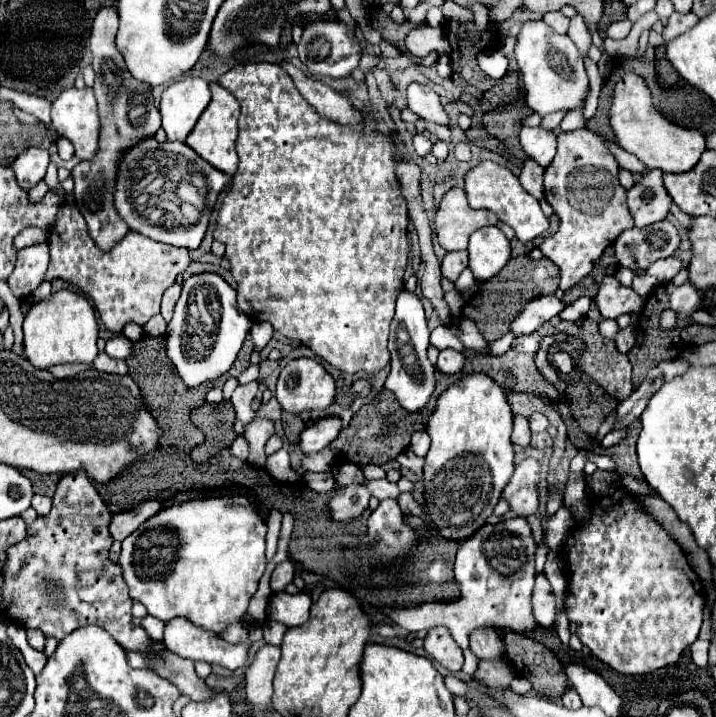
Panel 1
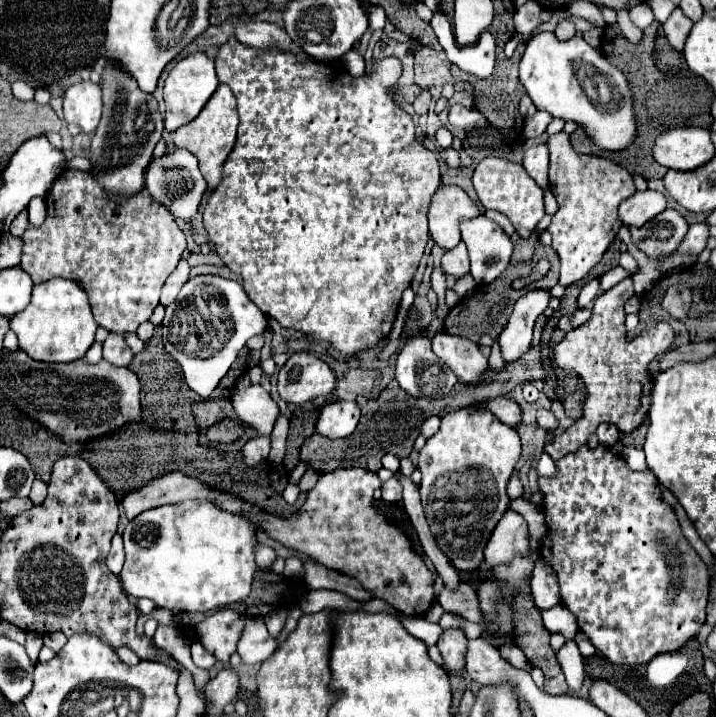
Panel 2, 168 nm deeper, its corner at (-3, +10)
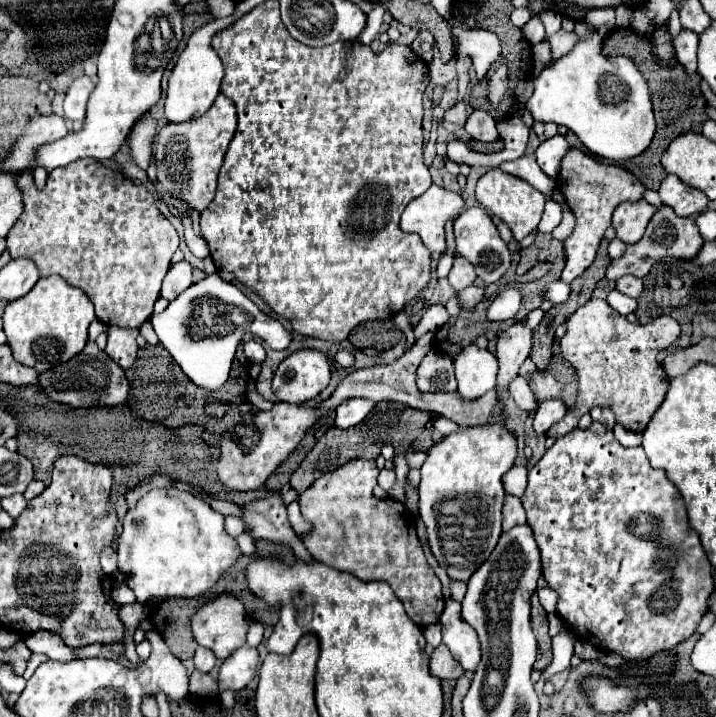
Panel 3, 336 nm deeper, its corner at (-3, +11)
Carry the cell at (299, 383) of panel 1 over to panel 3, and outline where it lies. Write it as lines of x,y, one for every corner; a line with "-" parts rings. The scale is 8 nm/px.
299,350
277,366
271,390
279,402
303,404
325,390
329,378
329,360
319,350

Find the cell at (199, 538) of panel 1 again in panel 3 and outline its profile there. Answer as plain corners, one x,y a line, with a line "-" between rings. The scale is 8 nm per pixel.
161,488
147,492
123,518
123,532
117,538
119,570
125,574
127,586
135,592
137,602
145,604
149,598
193,598
209,590
221,574
225,574
239,558
241,550
223,528
223,514
215,512
203,500
175,488

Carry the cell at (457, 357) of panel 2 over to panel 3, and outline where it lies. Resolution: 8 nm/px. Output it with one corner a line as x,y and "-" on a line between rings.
475,344
465,346
455,358
455,378
459,394
467,400
481,398
485,392
495,388
497,380
497,358
489,350
477,348

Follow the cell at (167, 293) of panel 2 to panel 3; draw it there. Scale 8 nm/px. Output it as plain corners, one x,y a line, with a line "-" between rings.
183,260
183,262
171,264
167,276
163,278
160,296
173,300
177,294
181,294
189,286
191,286
191,266

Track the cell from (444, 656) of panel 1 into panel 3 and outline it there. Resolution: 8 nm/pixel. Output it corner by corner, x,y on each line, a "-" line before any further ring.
441,644
435,648
435,652
431,654
429,660
429,672
439,678
439,680
457,680
463,674
463,668
453,660
453,656
449,654
447,646

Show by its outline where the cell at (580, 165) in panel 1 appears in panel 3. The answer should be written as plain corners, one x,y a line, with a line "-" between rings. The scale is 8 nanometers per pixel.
571,148
563,162
561,162
561,172
557,178
557,188
563,192
563,196
567,198
575,218
577,218
577,226
573,230
573,234
563,242
565,244
565,254
567,254
567,262
565,262
565,270
561,280
563,282
573,282
579,274
583,274
585,268
591,266
599,242
605,234
605,230
611,226
611,214
613,210
621,204
621,202
637,202
643,198
645,186
639,182
639,178
635,178
631,172
601,162
577,148

